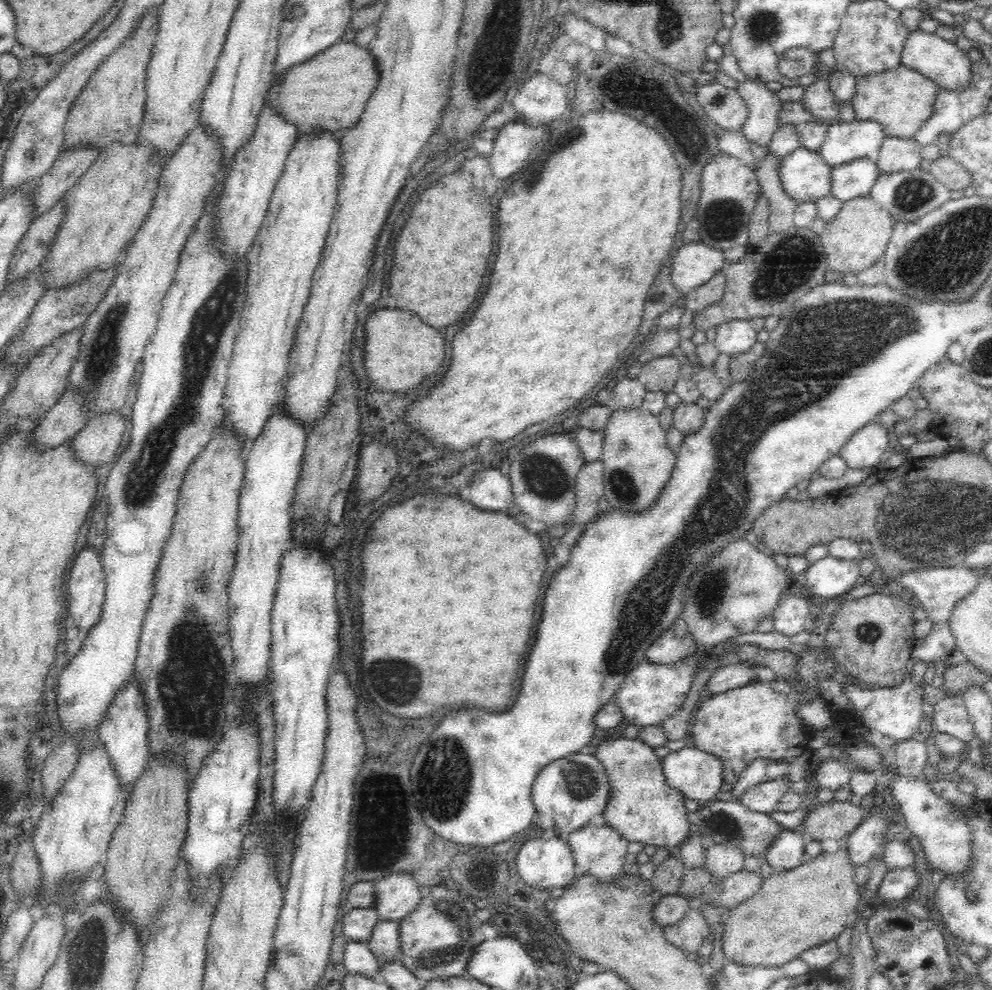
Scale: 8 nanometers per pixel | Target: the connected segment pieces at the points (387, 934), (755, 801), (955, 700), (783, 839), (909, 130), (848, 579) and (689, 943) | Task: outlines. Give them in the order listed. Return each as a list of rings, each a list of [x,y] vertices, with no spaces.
[[[380,920],[367,944],[374,951],[374,955],[376,955],[381,965],[390,962],[401,962],[402,939],[400,939],[400,922]]]
[[[787,780],[761,782],[751,786],[738,798],[738,803],[750,812],[770,813],[775,810],[780,798],[790,790]]]
[[[953,694],[942,698],[930,712],[939,733],[957,738],[964,744],[970,744],[976,738],[969,713],[960,695]]]
[[[785,829],[774,842],[774,846],[766,850],[763,862],[769,864],[775,871],[783,872],[795,869],[807,859],[802,832]]]
[[[903,64],[882,74],[868,74],[856,80],[856,94],[852,98],[856,119],[872,119],[884,126],[886,136],[913,139],[932,116],[940,86],[920,71]]]
[[[824,556],[805,570],[809,592],[826,598],[836,598],[850,592],[858,580],[859,565],[854,560],[840,560]]]
[[[694,904],[677,922],[664,927],[664,937],[688,954],[695,955],[709,934],[702,911]]]

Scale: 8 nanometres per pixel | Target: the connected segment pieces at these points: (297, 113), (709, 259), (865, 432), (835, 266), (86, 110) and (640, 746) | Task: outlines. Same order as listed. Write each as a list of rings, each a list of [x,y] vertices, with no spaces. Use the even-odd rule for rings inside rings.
[[[340,40],[312,60],[294,66],[284,84],[276,88],[273,104],[301,129],[324,127],[341,132],[358,124],[378,82],[380,71],[372,51],[356,42]]]
[[[701,242],[684,243],[674,257],[670,276],[674,287],[686,295],[714,278],[727,264],[723,250]]]
[[[877,420],[870,421],[856,430],[848,442],[843,444],[839,456],[850,469],[864,470],[880,467],[883,453],[890,444],[888,431],[889,429]]]
[[[870,195],[847,201],[840,213],[826,222],[825,229],[820,234],[827,268],[838,274],[858,274],[874,266],[885,256],[895,223],[893,217]]]
[[[160,5],[144,11],[128,36],[96,67],[72,103],[64,123],[64,145],[92,143],[102,148],[114,141],[136,141],[144,120],[146,74],[159,30]]]
[[[618,738],[618,740],[608,740],[602,742],[600,748],[594,753],[604,765],[608,773],[611,796],[604,808],[601,821],[617,830],[629,842],[642,842],[646,846],[657,846],[659,848],[669,848],[675,853],[687,836],[694,828],[688,822],[686,810],[686,798],[682,792],[670,786],[666,775],[664,775],[664,765],[661,758],[656,756],[654,747],[641,741],[639,738]]]

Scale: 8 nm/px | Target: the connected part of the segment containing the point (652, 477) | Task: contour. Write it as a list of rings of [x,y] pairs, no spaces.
[[[642,408],[615,409],[602,430],[604,450],[601,462],[604,465],[603,494],[611,510],[642,514],[660,500],[672,470],[679,460],[675,449],[668,443],[667,430],[660,426],[658,417]]]

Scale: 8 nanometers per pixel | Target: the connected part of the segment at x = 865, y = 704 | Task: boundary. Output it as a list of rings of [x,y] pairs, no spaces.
[[[911,674],[894,687],[850,686],[848,682],[841,684],[841,691],[854,711],[860,712],[859,720],[864,722],[871,731],[878,731],[897,742],[918,737],[920,720],[927,711],[921,693],[916,688]]]

